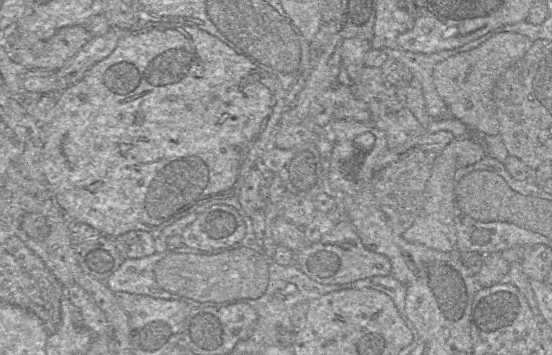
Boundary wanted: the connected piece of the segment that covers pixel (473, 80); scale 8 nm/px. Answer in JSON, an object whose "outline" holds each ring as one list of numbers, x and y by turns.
{"outline":[[504,32,475,49,438,63,434,69,433,81,453,116,479,134,498,135,500,124,493,98,494,86,500,76,523,58,532,45,533,42,524,35]]}

